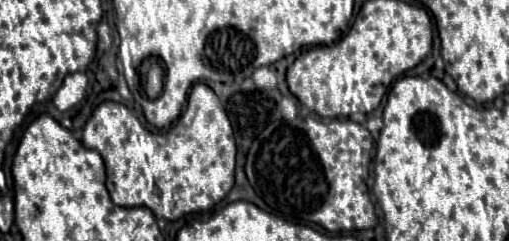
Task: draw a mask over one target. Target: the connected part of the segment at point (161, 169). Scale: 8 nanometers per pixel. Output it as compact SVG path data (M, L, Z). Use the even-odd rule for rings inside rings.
M205 84L193 86L187 110L165 132L149 132L145 126L141 126L141 122L127 106L117 102L103 102L83 128L83 146L101 154L107 168L107 190L117 206L145 206L163 220L179 220L191 212L207 212L217 206L235 184L233 128L219 98Z

